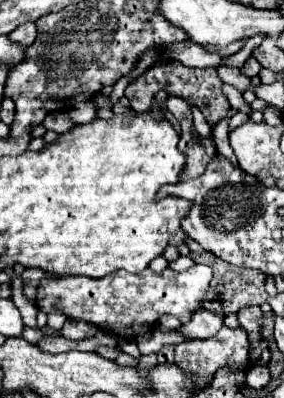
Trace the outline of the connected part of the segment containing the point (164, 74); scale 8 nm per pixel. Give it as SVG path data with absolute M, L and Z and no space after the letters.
M172 61L172 63L166 63L166 65L154 65L146 73L142 73L136 83L132 83L132 85L126 87L126 97L128 97L130 107L134 111L144 113L144 111L152 109L152 97L156 93L164 91L164 93L168 93L168 97L178 97L178 99L192 101L204 113L206 121L214 127L230 111L230 103L222 95L220 87L222 87L222 81L220 81L220 77L218 77L218 73L216 73L214 67L208 67L208 69L190 69L190 67L184 67L182 63Z

